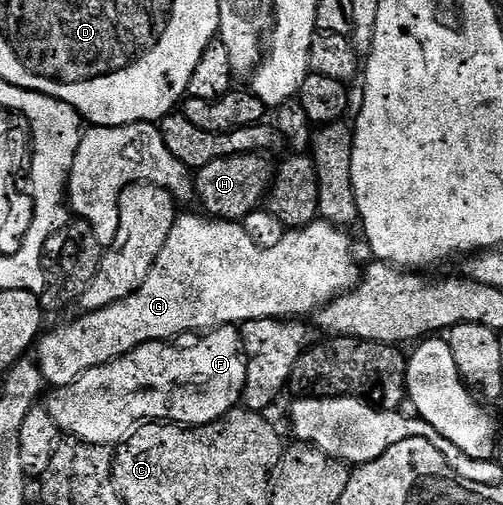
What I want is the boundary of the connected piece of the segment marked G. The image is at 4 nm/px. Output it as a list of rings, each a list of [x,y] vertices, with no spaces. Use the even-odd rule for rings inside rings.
[[[185,212],[178,213],[177,219],[175,220],[175,224],[171,228],[171,236],[167,236],[167,244],[163,244],[163,252],[159,252],[159,260],[155,260],[155,264],[151,268],[151,272],[147,272],[147,280],[143,280],[143,284],[140,288],[138,288],[131,296],[127,296],[122,302],[116,302],[115,304],[111,304],[107,308],[103,308],[102,310],[91,310],[85,313],[82,313],[80,316],[82,318],[77,318],[74,322],[65,322],[62,326],[57,326],[53,331],[48,334],[48,332],[42,333],[40,335],[39,341],[35,346],[35,361],[39,369],[41,369],[41,374],[44,376],[46,383],[50,387],[56,388],[59,386],[66,386],[67,384],[71,384],[75,379],[79,376],[83,376],[83,372],[87,372],[93,368],[99,368],[103,364],[107,364],[108,362],[113,362],[117,358],[122,358],[123,355],[131,353],[131,351],[137,347],[142,346],[143,344],[147,344],[148,342],[164,342],[166,340],[176,340],[182,336],[193,336],[198,332],[208,332],[211,330],[217,330],[221,326],[237,326],[238,324],[244,324],[246,322],[250,322],[251,320],[259,320],[260,318],[280,318],[282,320],[293,320],[298,316],[305,316],[301,314],[309,314],[309,316],[316,315],[317,311],[321,309],[321,307],[325,306],[329,302],[334,302],[337,297],[341,294],[346,294],[348,290],[354,290],[357,286],[357,283],[361,280],[361,275],[363,273],[362,267],[359,265],[356,266],[353,263],[353,246],[349,243],[349,238],[344,229],[340,226],[333,226],[330,222],[322,222],[320,220],[312,222],[310,226],[304,226],[301,230],[289,230],[283,236],[283,240],[280,244],[275,244],[275,248],[267,248],[264,250],[263,248],[259,248],[253,240],[251,240],[251,236],[247,236],[247,232],[245,231],[244,225],[241,222],[226,222],[220,218],[214,218],[212,216],[202,216],[200,213],[197,214],[185,214]]]

